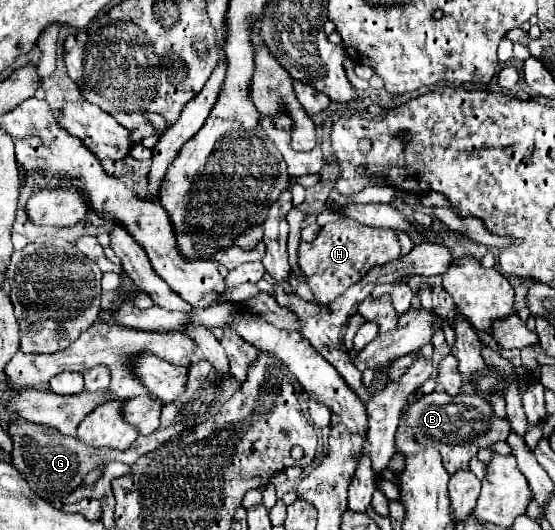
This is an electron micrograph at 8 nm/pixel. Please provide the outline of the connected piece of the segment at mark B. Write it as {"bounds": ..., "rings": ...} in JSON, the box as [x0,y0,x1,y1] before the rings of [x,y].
{"bounds":[395,391,511,475],"rings":[[[433,391],[423,395],[419,401],[413,401],[409,407],[401,411],[401,423],[395,437],[397,453],[415,455],[425,447],[435,447],[443,455],[443,465],[447,473],[453,475],[457,471],[467,471],[469,461],[477,455],[481,447],[491,447],[497,441],[505,441],[511,433],[507,419],[495,417],[489,401],[475,393],[459,393],[447,395],[445,391]]]}

